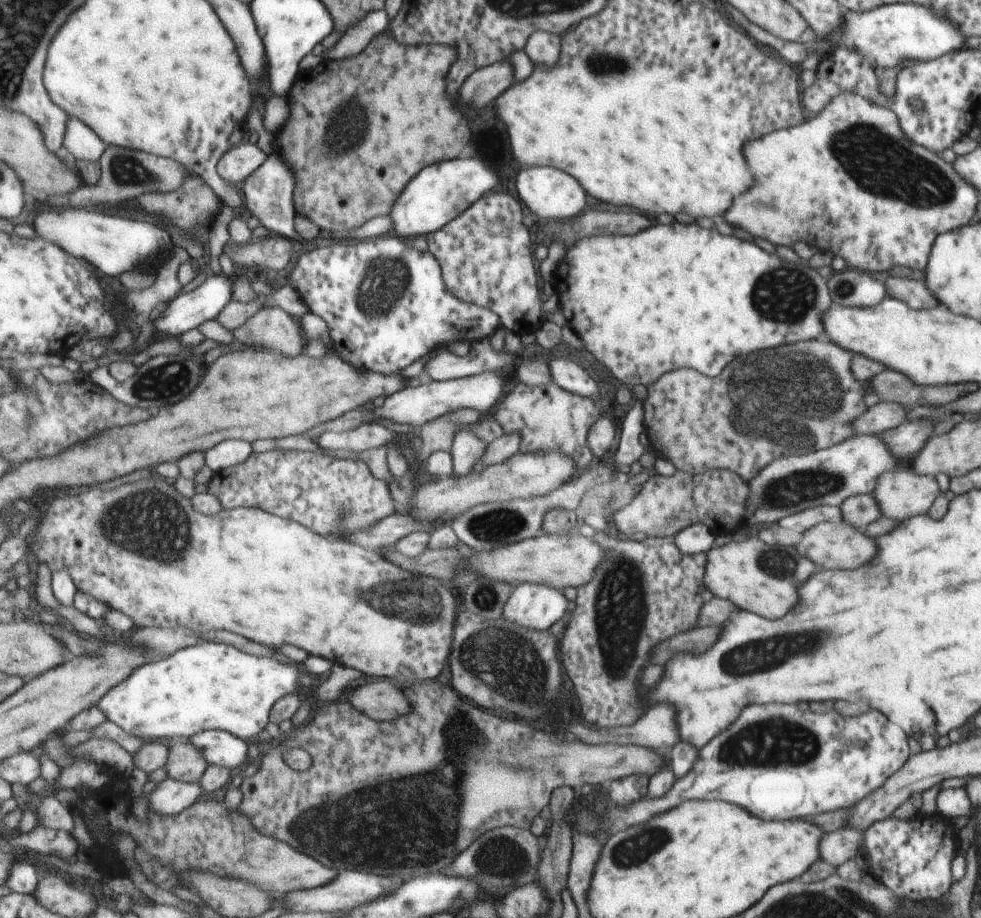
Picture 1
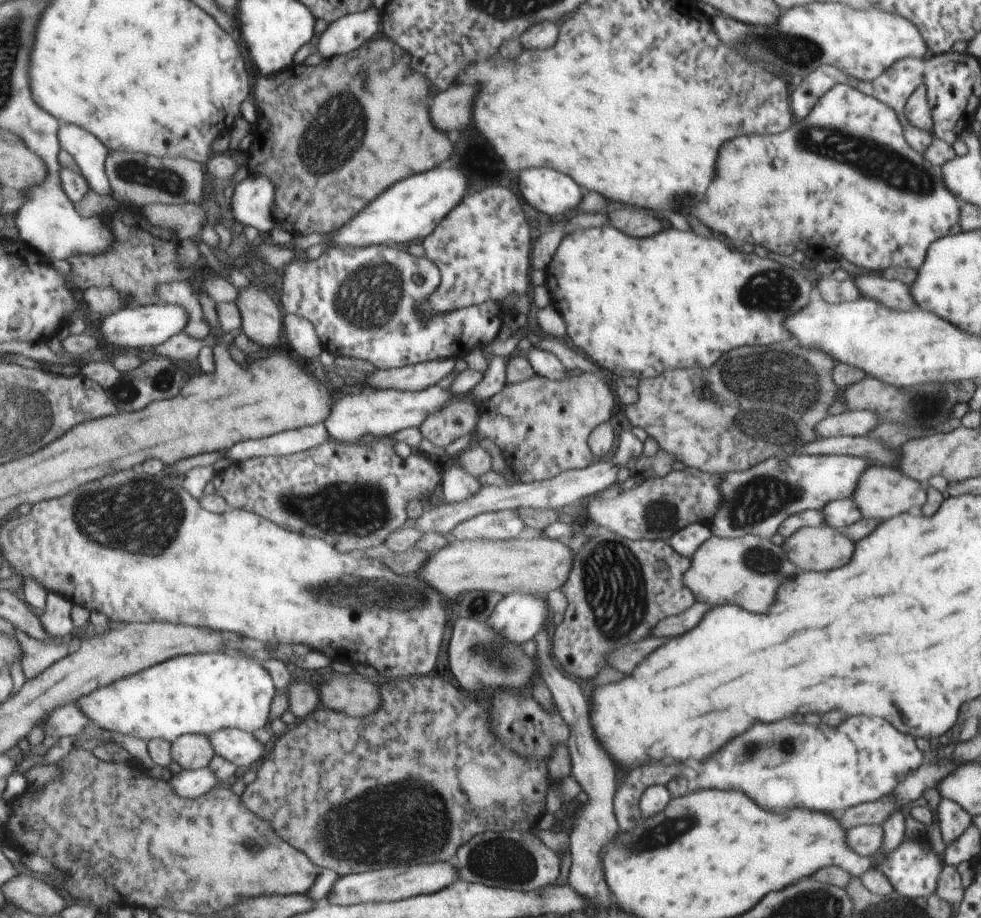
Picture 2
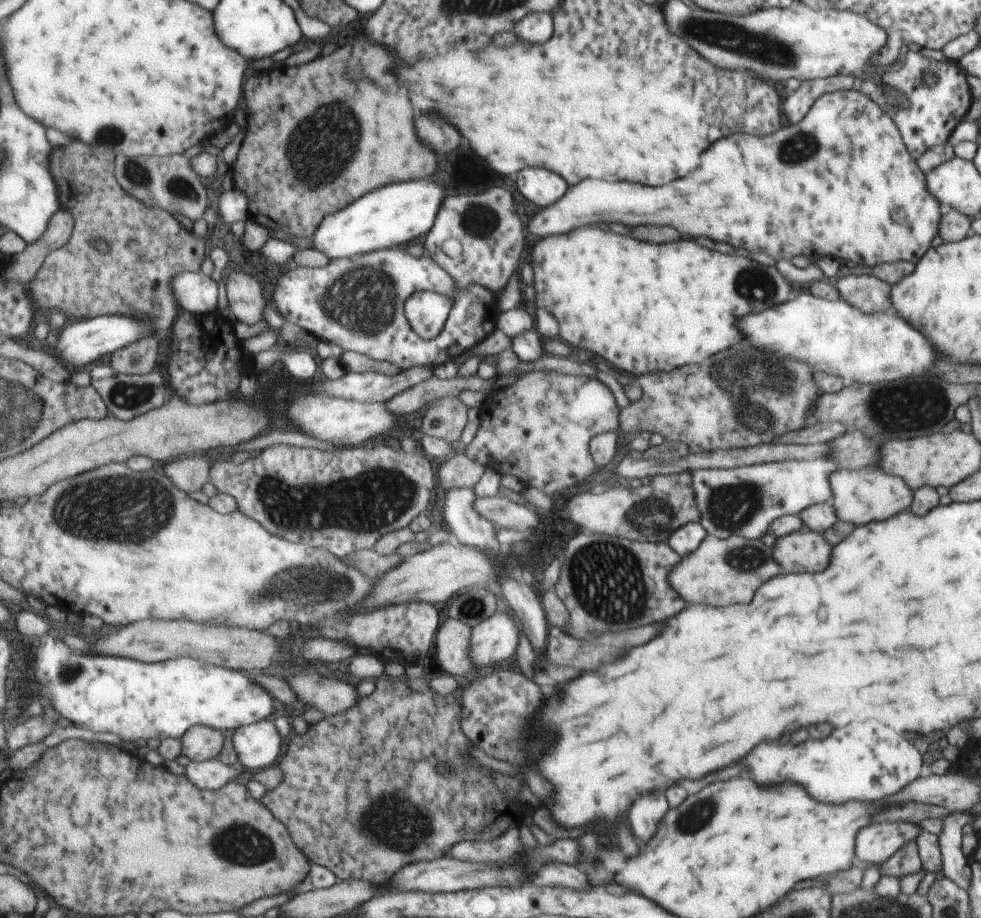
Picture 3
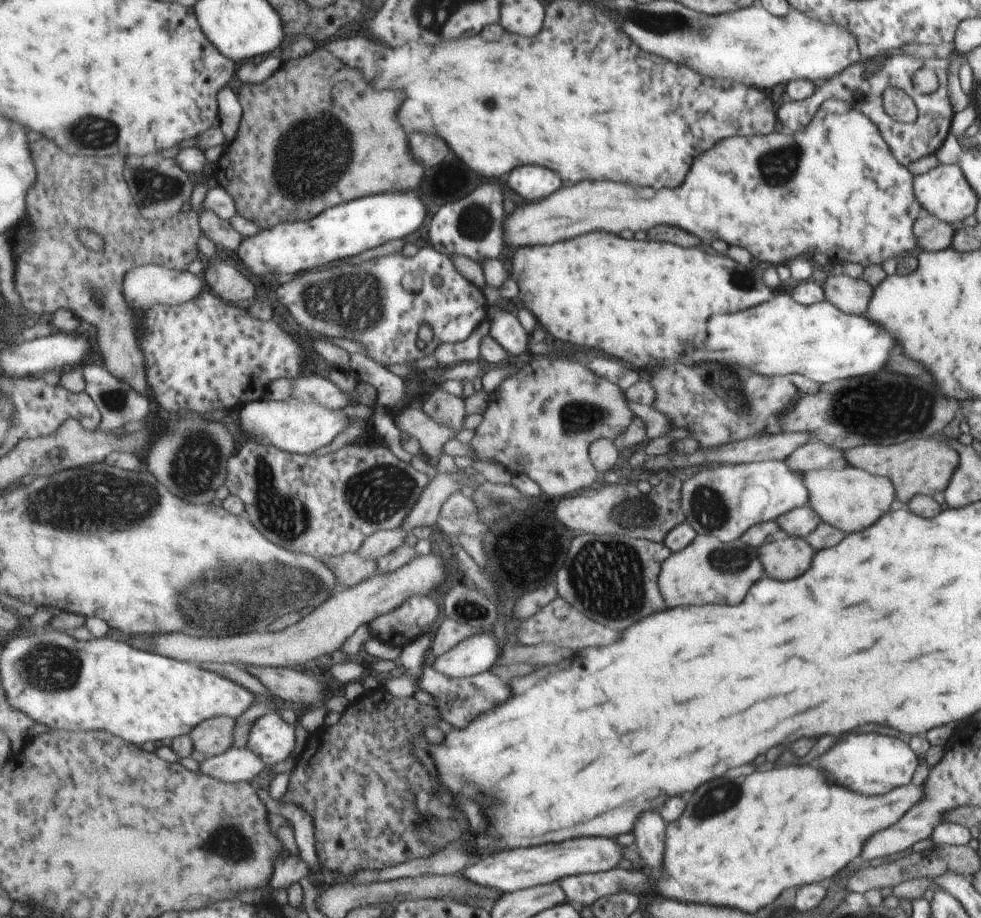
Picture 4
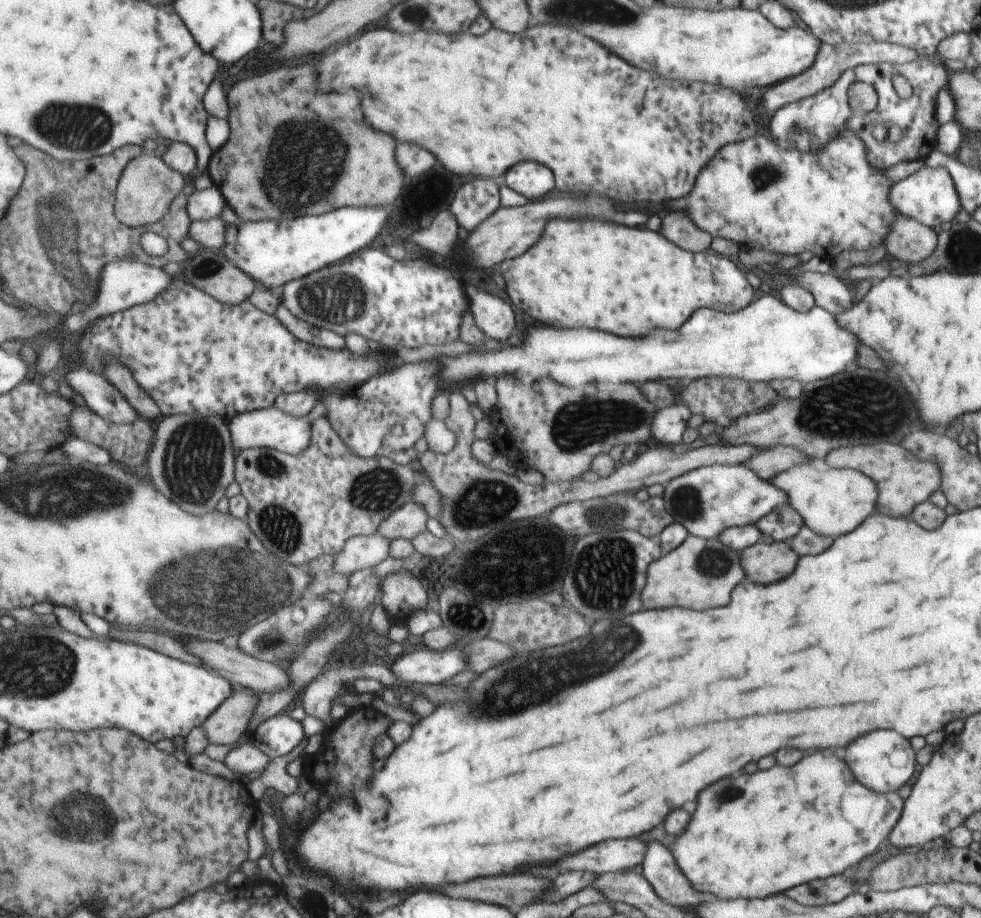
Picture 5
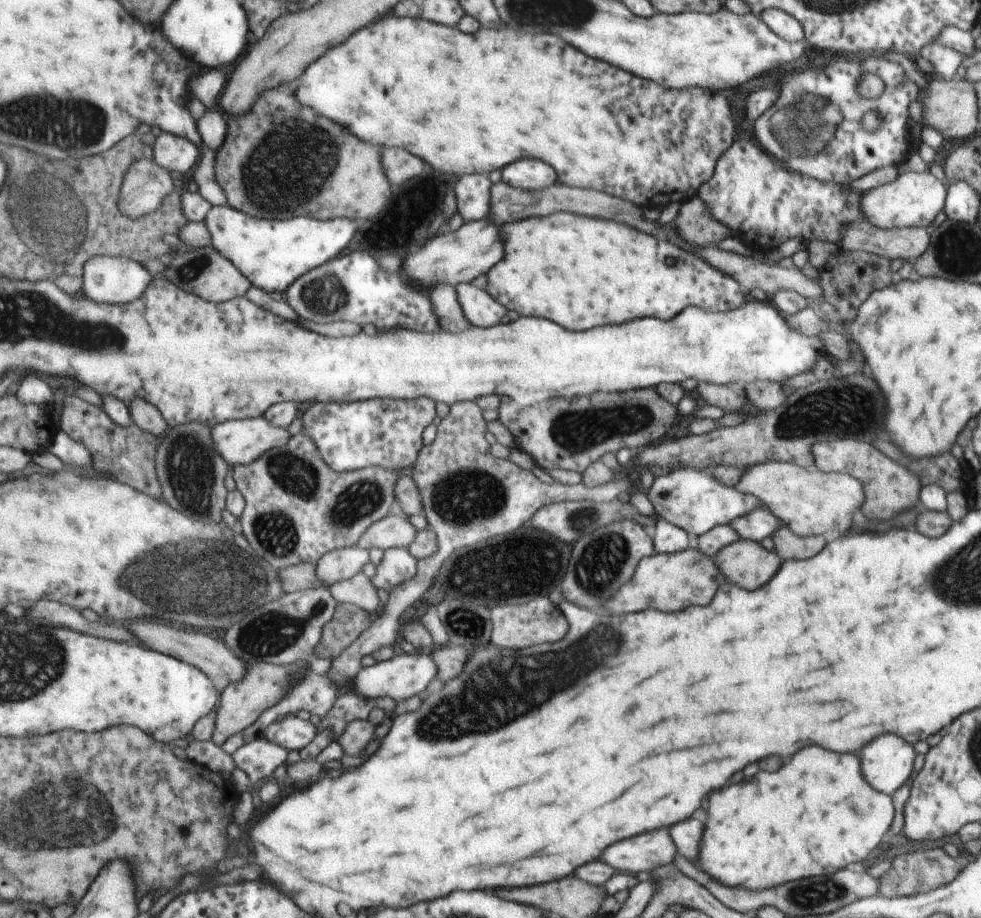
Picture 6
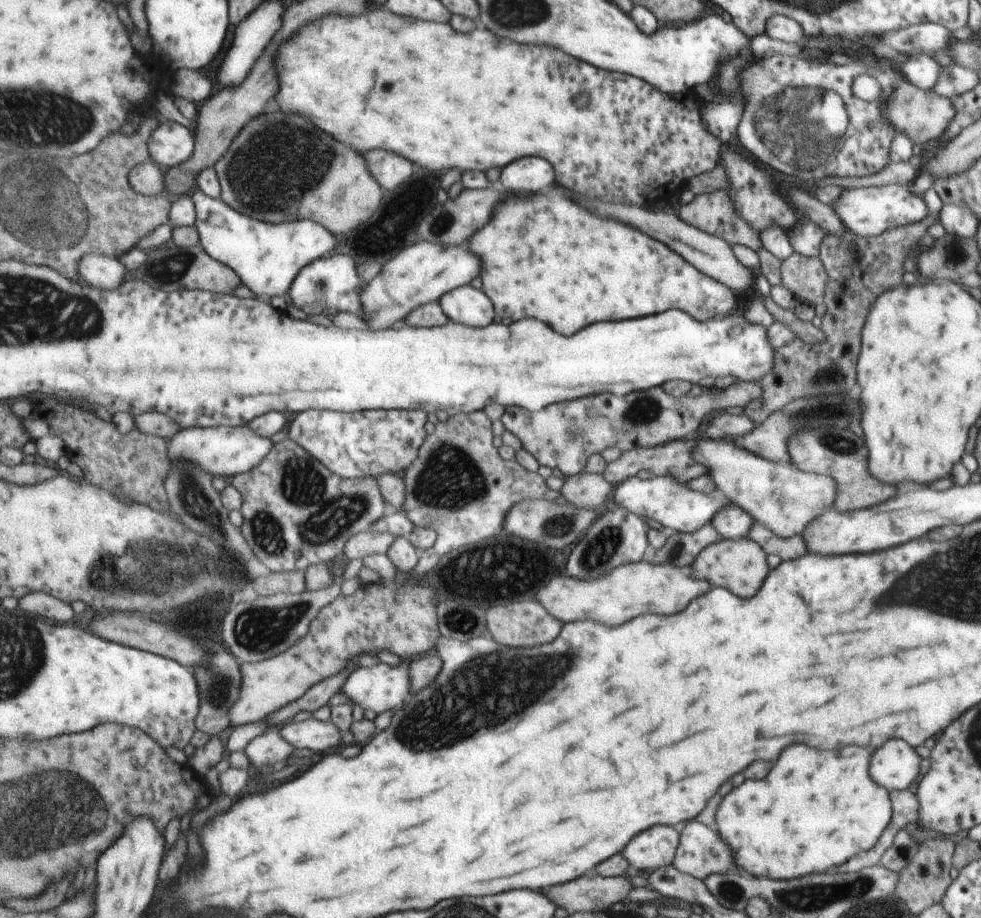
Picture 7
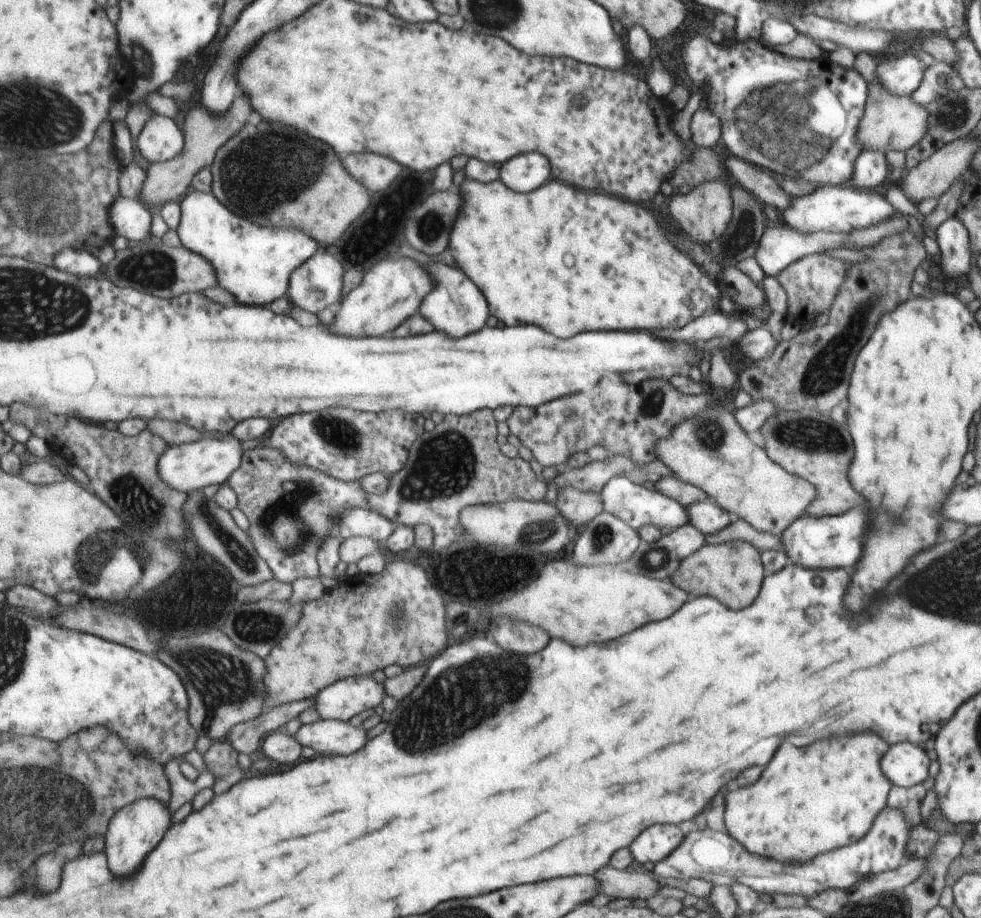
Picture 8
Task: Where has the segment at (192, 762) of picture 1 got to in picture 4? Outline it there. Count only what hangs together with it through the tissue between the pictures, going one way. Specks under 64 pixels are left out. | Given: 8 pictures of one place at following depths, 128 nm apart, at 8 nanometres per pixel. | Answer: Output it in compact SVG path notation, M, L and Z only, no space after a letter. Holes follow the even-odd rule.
M216 716L204 721L191 732L196 742L196 750L215 757L228 752L236 744L238 718Z

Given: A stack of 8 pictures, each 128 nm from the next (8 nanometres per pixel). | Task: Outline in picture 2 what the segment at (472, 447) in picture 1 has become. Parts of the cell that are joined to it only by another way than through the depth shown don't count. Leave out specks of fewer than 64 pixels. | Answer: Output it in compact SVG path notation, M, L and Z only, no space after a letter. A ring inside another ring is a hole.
M455 465L444 474L442 494L448 504L458 504L472 498L480 487L474 476L470 476L462 466Z

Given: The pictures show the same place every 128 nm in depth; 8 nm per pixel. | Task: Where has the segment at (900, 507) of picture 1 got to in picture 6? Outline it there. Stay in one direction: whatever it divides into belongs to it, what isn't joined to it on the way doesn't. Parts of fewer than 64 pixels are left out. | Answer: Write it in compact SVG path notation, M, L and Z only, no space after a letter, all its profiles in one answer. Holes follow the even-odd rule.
M766 461L755 464L742 472L736 490L756 496L762 507L770 510L780 522L794 534L807 537L821 536L825 539L836 538L848 533L857 518L860 506L866 500L864 485L856 477L838 471L820 472L814 466L801 467L797 464L780 461Z

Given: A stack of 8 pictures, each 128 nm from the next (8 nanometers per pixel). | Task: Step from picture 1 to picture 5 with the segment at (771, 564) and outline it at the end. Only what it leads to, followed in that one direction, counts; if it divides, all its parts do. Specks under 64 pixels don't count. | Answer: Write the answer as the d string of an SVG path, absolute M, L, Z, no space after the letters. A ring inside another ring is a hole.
M693 534L678 548L652 562L647 571L648 608L700 608L706 610L730 602L732 592L746 579L742 568L742 552L732 552L722 542L698 538Z

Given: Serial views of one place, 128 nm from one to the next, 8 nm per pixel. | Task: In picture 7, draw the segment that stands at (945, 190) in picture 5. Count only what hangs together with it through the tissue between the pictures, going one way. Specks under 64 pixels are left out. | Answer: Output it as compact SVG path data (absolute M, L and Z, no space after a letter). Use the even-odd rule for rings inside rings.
M891 183L882 186L850 188L844 190L840 194L840 198L836 202L832 202L830 206L840 216L842 224L848 228L848 232L851 234L866 238L878 236L878 234L891 228L916 224L930 214L924 196L912 194L910 185Z

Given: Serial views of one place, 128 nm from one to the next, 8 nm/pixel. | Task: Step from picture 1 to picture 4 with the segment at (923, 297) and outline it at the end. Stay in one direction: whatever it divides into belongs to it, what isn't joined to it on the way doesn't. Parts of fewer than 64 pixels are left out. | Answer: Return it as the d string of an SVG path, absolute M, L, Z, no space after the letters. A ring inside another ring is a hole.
M848 275L827 276L820 283L824 290L824 301L835 304L836 308L851 315L862 315L872 298L873 287L862 277L856 279Z

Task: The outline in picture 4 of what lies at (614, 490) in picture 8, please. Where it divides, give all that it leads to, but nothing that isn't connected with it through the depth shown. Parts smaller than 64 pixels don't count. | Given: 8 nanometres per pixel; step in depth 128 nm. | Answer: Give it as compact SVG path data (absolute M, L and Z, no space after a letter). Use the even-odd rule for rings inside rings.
M784 461L712 465L712 468L683 478L680 494L680 508L694 532L715 536L724 542L740 539L751 526L774 521L808 503L804 476L792 472Z

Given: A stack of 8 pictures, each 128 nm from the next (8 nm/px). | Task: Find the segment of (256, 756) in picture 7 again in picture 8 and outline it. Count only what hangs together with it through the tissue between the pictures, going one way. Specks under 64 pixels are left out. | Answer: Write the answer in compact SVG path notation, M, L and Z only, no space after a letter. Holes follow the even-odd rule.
M280 730L266 738L263 751L267 757L282 764L296 764L300 760L300 752L304 752L304 745L296 735Z

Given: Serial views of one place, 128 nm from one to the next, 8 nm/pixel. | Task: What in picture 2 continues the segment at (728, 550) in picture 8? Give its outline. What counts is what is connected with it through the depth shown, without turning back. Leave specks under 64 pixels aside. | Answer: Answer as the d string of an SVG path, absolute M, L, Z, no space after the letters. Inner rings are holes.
M824 523L804 527L782 544L788 560L800 570L832 570L846 566L854 554L854 542Z

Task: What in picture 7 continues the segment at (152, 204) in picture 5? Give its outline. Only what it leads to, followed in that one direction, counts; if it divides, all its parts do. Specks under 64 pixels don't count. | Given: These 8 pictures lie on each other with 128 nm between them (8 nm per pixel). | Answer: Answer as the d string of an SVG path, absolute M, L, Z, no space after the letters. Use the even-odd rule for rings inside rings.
M150 160L131 172L131 185L137 193L152 197L166 192L165 168Z

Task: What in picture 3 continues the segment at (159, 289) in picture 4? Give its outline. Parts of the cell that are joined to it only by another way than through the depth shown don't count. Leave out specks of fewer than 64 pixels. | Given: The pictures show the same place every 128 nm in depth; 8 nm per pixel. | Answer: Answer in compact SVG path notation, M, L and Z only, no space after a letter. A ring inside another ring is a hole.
M182 272L176 276L174 294L181 306L199 315L217 314L220 308L220 284L204 272Z

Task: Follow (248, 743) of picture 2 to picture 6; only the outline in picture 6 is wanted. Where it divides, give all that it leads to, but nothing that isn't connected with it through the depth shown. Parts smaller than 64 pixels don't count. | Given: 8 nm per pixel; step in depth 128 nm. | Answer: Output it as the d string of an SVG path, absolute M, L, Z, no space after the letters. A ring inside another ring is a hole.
M290 715L272 724L265 736L288 750L300 751L308 746L318 733L320 731L310 719L304 720L300 716Z

